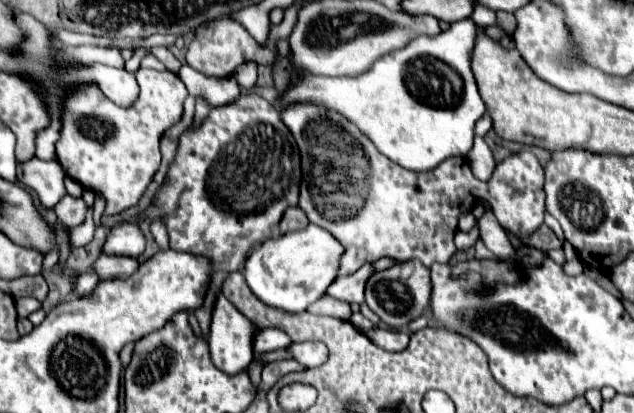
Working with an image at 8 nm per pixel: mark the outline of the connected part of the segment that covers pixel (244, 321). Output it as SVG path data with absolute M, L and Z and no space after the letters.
M218 294L214 302L214 312L212 312L212 324L210 324L210 334L208 334L208 346L210 346L210 356L212 362L216 364L218 370L226 372L228 376L240 374L248 368L252 362L252 336L256 328L250 324L248 318L244 318L232 302L224 298L224 294Z

